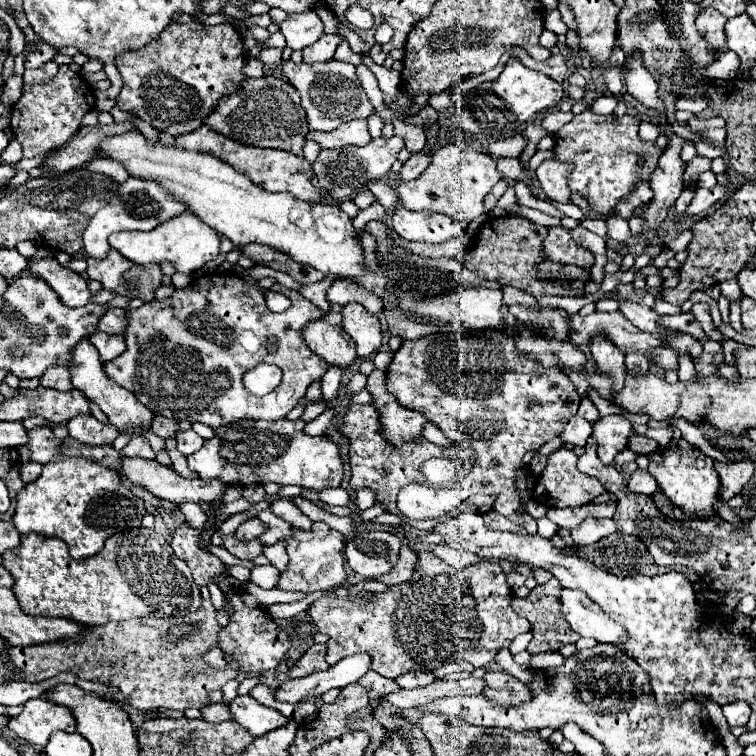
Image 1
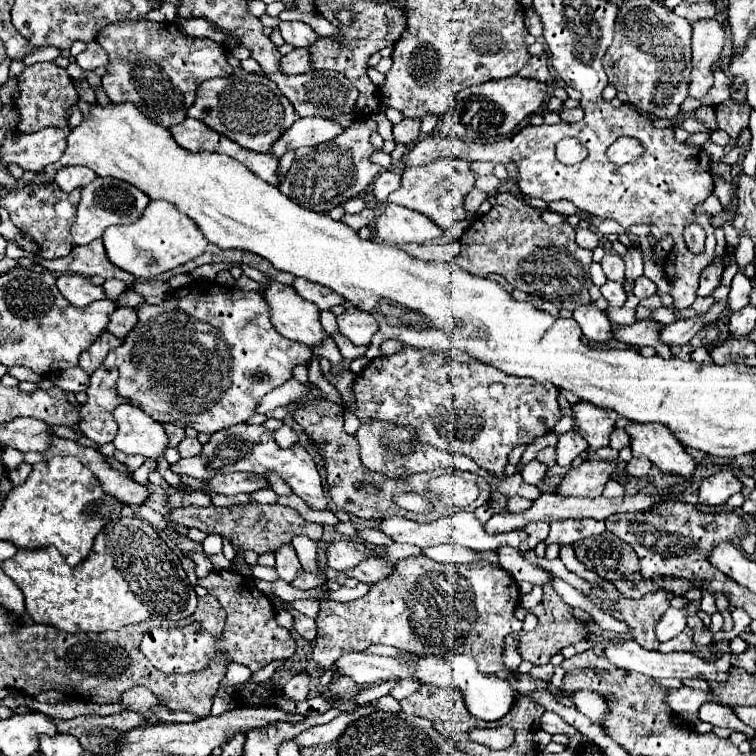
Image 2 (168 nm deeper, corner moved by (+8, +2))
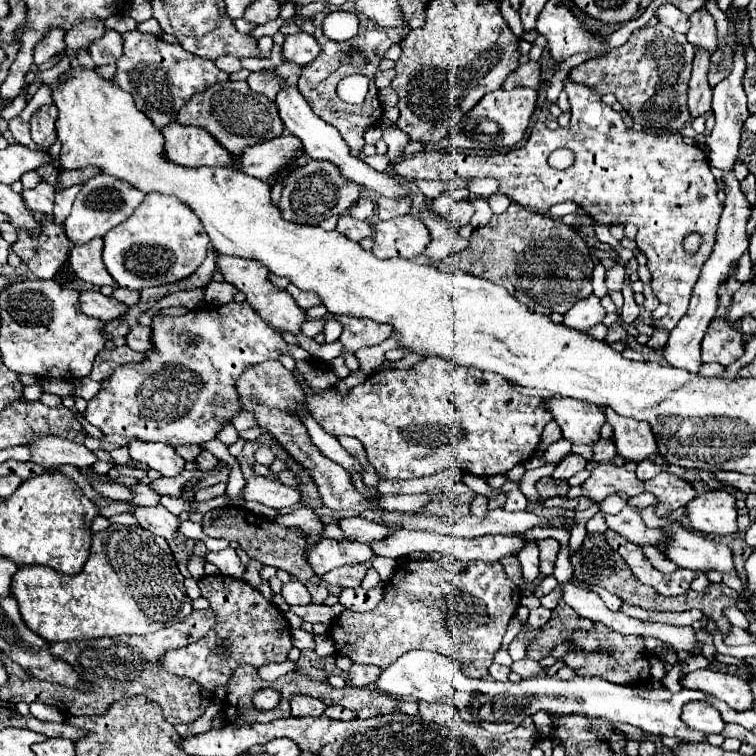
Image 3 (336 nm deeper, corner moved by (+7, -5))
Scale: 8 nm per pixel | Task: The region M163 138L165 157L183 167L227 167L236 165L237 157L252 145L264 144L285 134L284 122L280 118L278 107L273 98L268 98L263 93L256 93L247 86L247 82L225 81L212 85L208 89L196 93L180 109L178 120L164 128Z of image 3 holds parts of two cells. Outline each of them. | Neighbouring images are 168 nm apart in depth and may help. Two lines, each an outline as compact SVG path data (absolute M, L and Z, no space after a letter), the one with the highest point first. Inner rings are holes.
M230 80L196 93L180 109L177 123L206 129L222 148L227 149L236 158L247 148L252 148L252 145L264 144L264 141L280 137L286 132L273 98L252 91L247 82Z
M175 122L162 132L165 157L177 165L192 168L236 165L237 158L222 148L206 129Z

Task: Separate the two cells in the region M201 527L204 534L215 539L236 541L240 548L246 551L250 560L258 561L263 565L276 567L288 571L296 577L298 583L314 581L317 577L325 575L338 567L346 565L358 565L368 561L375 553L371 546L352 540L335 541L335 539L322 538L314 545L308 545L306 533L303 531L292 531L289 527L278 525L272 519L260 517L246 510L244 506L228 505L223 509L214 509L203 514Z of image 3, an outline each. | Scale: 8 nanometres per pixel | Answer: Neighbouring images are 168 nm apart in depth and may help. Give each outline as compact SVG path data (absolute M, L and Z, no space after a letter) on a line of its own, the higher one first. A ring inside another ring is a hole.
M228 505L223 509L214 509L203 514L201 527L204 534L215 539L225 539L226 541L236 541L240 548L246 551L250 560L258 561L263 565L276 567L288 571L290 575L296 577L298 583L307 583L316 579L307 558L308 539L303 531L292 531L289 527L278 525L272 519L260 517L246 510L244 506Z
M322 538L307 548L308 563L316 578L338 567L362 564L374 554L371 546L347 539Z

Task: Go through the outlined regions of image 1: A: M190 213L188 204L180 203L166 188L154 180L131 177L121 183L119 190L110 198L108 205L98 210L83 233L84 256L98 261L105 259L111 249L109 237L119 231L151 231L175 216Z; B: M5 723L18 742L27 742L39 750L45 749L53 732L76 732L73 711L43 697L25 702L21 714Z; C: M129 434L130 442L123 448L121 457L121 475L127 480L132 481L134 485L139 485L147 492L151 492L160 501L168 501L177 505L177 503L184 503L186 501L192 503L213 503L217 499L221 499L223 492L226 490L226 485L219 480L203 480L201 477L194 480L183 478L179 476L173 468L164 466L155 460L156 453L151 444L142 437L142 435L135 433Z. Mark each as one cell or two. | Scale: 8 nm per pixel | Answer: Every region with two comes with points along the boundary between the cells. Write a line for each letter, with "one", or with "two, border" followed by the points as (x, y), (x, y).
A: one
B: one
C: two, border (122, 454), (138, 456), (154, 459)

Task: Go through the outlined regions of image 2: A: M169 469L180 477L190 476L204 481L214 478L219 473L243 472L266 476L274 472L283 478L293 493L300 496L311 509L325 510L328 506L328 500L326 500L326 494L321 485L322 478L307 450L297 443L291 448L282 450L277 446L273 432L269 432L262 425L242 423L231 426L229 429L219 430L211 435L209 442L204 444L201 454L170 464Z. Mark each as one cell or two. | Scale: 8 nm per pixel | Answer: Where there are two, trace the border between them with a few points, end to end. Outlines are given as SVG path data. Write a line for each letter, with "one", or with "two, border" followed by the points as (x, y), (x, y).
A: one

